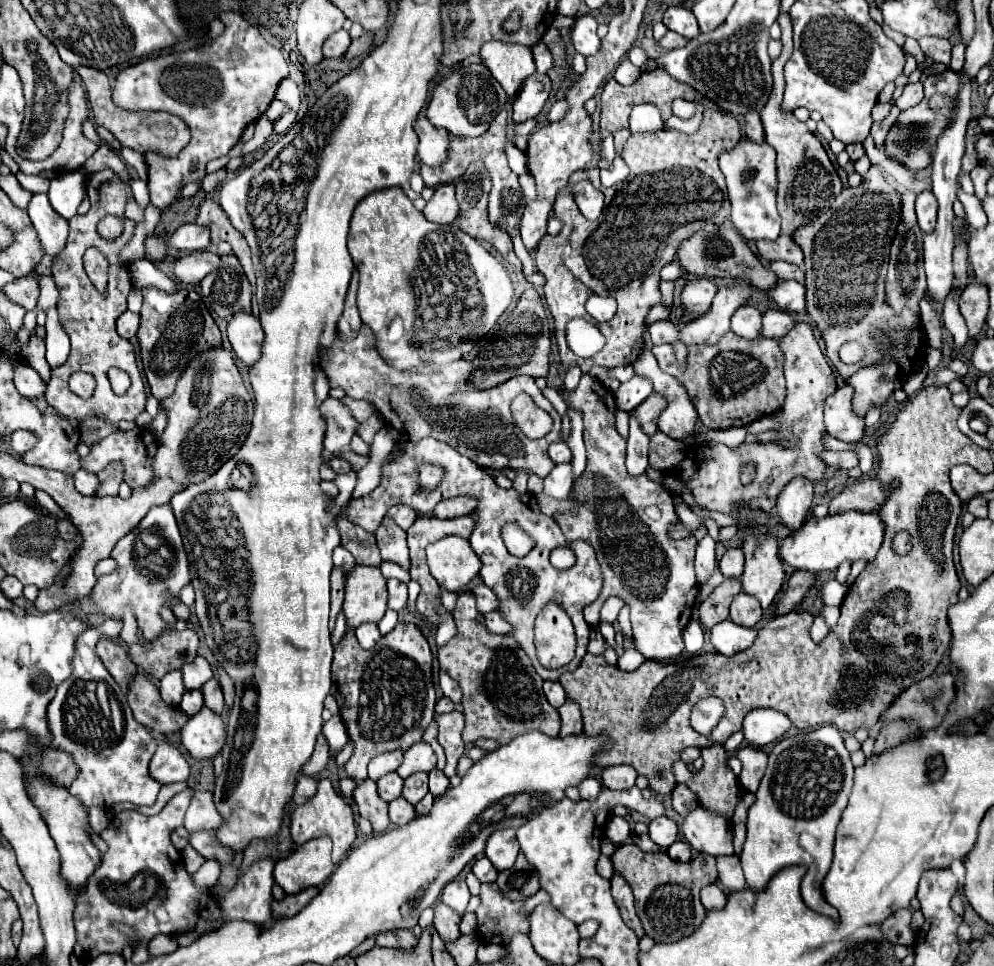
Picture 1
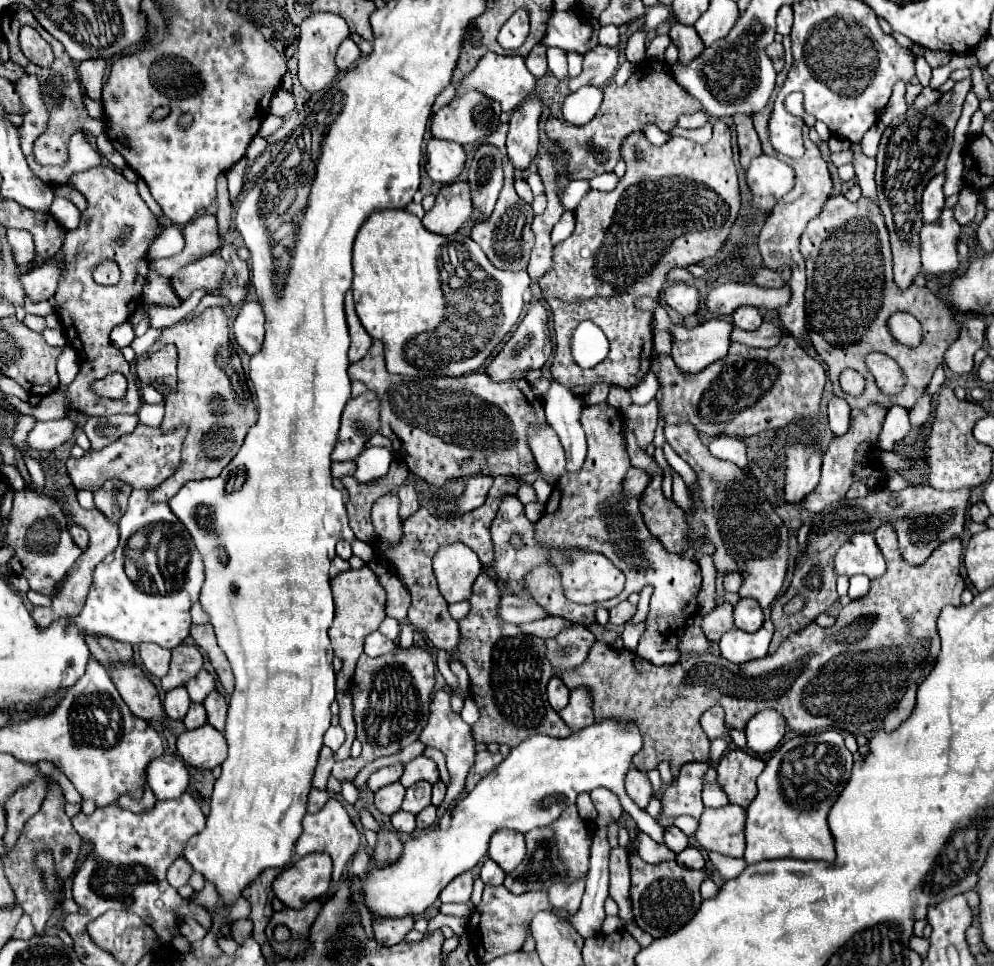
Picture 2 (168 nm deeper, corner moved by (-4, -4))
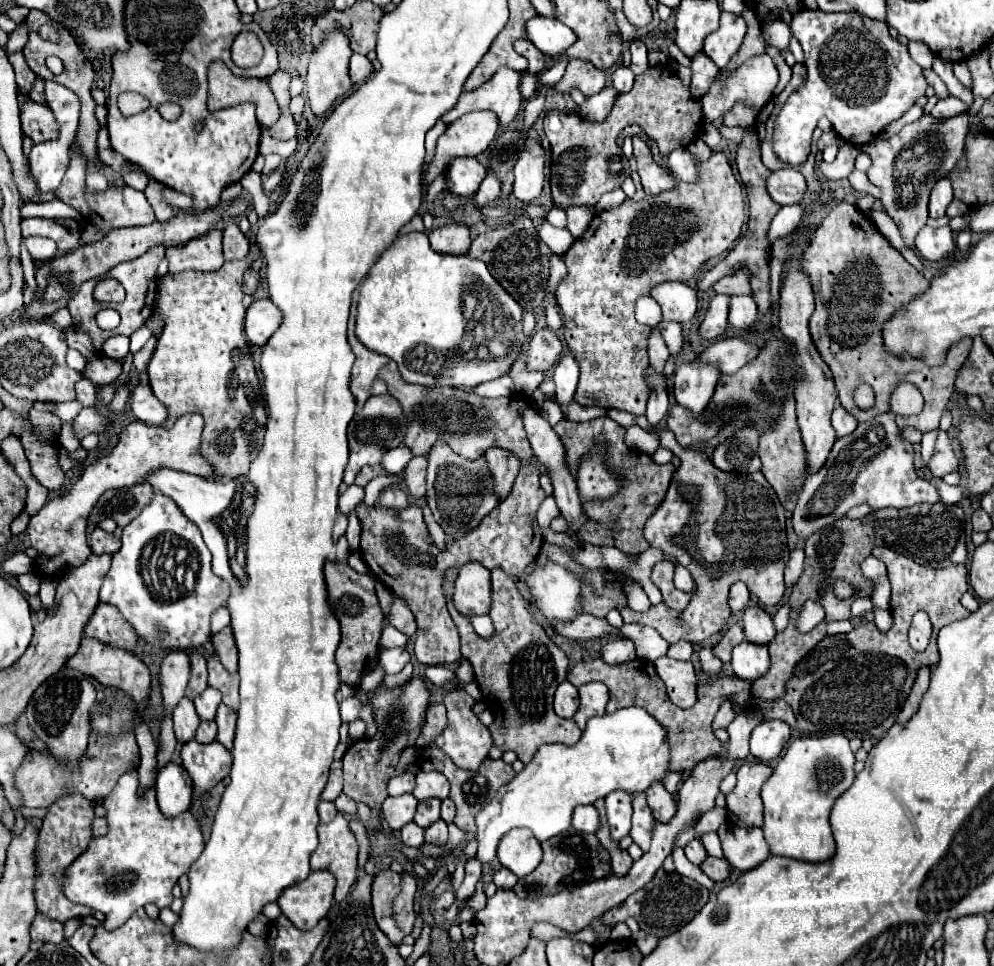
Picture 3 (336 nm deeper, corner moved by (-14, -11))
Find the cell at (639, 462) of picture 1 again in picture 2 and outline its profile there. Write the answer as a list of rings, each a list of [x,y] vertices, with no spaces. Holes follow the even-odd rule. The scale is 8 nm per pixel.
[[[656,400],[648,402],[646,406],[628,406],[624,416],[628,420],[628,426],[634,430],[638,446],[642,446],[642,450],[646,450],[648,444],[652,444],[654,430],[656,430],[656,424],[658,424]]]

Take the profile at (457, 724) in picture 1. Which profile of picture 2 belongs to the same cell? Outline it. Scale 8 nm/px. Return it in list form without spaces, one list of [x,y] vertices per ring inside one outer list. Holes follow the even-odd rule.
[[[440,690],[440,692],[434,694],[434,700],[432,700],[432,704],[430,704],[430,722],[428,722],[428,726],[422,730],[420,742],[424,742],[426,746],[438,748],[438,750],[446,756],[446,762],[448,762],[450,782],[448,782],[443,803],[437,808],[437,824],[439,824],[450,802],[452,802],[452,800],[460,794],[460,790],[464,788],[468,770],[470,770],[470,766],[474,764],[474,754],[476,754],[476,750],[474,750],[474,744],[476,744],[476,742],[474,742],[474,738],[472,738],[470,726],[460,718],[460,714],[454,714],[454,712],[452,712],[452,708],[450,708],[450,694],[448,694],[448,692]]]

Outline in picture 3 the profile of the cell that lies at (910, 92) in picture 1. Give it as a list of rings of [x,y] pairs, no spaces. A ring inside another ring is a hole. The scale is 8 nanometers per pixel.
[[[946,97],[946,99],[942,99],[942,101],[938,101],[936,103],[936,107],[932,109],[932,117],[936,117],[936,119],[948,119],[948,117],[952,117],[952,115],[960,115],[960,113],[968,113],[968,105],[966,103],[962,103],[960,99],[956,99],[956,97]]]

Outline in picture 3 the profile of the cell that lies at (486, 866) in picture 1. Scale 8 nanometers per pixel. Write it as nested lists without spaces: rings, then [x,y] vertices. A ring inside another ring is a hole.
[[[500,869],[500,871],[496,871],[494,873],[494,883],[496,883],[496,887],[500,887],[500,889],[512,889],[514,885],[516,885],[516,881],[518,881],[518,877],[510,871],[510,869]]]

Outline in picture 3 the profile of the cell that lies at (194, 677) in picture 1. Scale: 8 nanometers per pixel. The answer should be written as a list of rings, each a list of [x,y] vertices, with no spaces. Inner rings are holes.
[[[208,687],[204,693],[200,693],[196,699],[194,699],[194,707],[196,707],[196,713],[202,721],[212,721],[214,715],[216,715],[216,709],[222,701],[222,695],[218,689],[212,689]]]

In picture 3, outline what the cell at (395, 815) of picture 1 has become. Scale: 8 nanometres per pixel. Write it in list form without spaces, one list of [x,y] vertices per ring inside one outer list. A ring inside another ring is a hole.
[[[408,823],[402,827],[402,843],[408,847],[420,847],[424,843],[424,829],[416,823]]]

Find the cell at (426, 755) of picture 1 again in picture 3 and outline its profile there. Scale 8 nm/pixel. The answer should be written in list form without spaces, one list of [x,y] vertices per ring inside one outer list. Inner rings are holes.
[[[418,771],[416,773],[416,787],[412,791],[412,795],[418,799],[418,801],[424,801],[424,799],[446,799],[448,797],[448,791],[450,791],[450,783],[448,779],[438,773],[438,771]]]

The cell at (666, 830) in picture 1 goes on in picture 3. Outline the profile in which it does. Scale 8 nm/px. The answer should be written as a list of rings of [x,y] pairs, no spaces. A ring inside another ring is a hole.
[[[700,839],[690,841],[690,843],[684,847],[684,853],[686,853],[688,861],[690,861],[690,863],[694,863],[694,865],[700,865],[700,863],[708,857],[708,853],[706,853],[704,845],[700,843]]]

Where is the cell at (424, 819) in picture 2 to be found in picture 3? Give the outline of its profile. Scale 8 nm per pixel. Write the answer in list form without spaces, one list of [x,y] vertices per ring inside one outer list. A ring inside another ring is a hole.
[[[442,819],[426,829],[426,843],[446,845],[446,839],[448,839],[448,827],[446,827],[446,823]]]

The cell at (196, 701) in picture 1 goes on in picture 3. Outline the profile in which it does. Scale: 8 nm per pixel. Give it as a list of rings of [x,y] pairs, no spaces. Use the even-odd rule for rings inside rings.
[[[202,721],[196,731],[198,743],[212,743],[216,739],[216,723],[214,721]]]

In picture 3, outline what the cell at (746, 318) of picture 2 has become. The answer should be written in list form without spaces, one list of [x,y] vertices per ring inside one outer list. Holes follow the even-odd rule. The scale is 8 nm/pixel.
[[[732,295],[728,309],[728,323],[736,329],[748,329],[756,323],[758,309],[752,295]]]

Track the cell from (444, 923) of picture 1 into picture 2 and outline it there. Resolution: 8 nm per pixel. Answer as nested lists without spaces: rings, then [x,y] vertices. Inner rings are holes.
[[[468,902],[468,904],[442,904],[440,906],[440,912],[448,914],[448,916],[466,916],[466,912],[472,912],[472,910],[474,910],[472,902]]]

